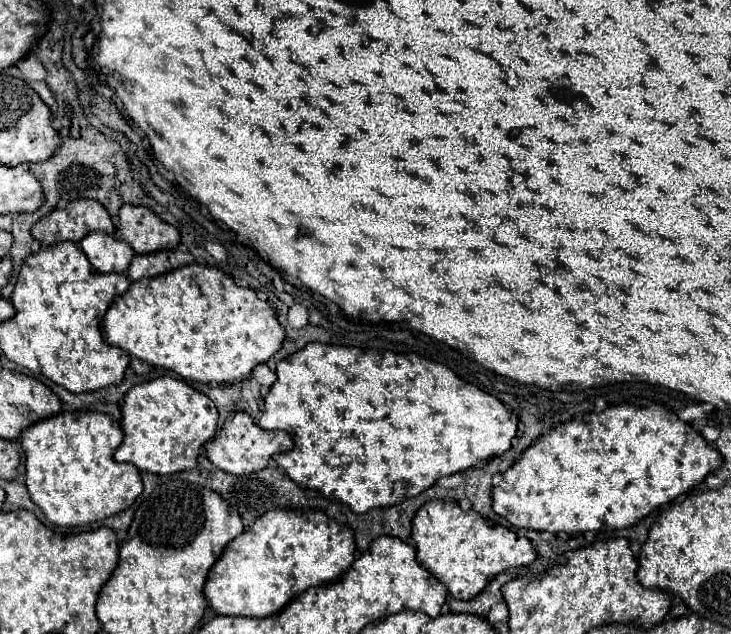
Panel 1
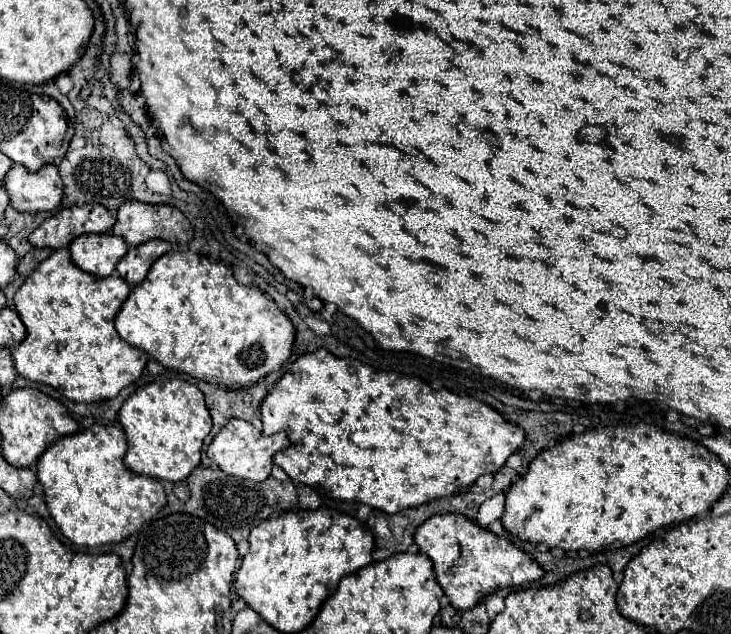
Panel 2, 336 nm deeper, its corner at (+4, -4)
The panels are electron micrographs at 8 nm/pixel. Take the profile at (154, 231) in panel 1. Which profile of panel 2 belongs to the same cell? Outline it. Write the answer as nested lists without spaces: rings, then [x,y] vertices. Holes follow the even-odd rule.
[[[129,200],[117,210],[113,234],[125,238],[131,246],[139,246],[153,238],[169,240],[171,244],[187,244],[193,238],[193,226],[179,210],[169,218],[161,218],[157,206]]]

